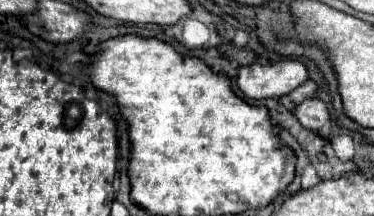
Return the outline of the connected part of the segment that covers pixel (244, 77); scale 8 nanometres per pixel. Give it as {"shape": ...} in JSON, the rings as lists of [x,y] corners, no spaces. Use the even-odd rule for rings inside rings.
{"shape":[[[279,60],[275,64],[251,64],[239,68],[237,86],[253,100],[281,98],[309,80],[309,70],[299,60]]]}

